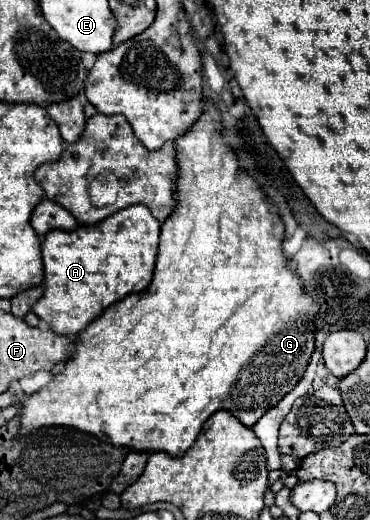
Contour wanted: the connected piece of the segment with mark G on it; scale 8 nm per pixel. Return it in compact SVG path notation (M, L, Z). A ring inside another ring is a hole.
M204 101L202 115L198 121L174 141L176 147L176 163L178 163L178 175L176 175L176 205L168 219L162 223L160 231L160 251L158 261L154 269L152 285L142 295L128 295L122 301L116 301L104 313L94 319L82 333L76 335L76 347L66 359L66 365L60 373L52 375L52 381L42 387L40 391L32 393L20 403L20 437L30 435L32 431L38 431L42 427L70 427L88 435L94 435L98 439L110 441L116 447L128 447L132 451L146 451L146 453L168 453L170 457L182 457L186 449L196 441L204 421L214 415L216 411L230 411L242 425L252 427L268 409L276 407L286 393L290 393L296 383L302 379L310 357L316 347L316 313L320 309L320 301L316 297L310 297L304 293L304 281L292 267L288 267L290 259L284 255L282 241L284 241L284 223L276 211L270 211L270 199L258 185L258 181L244 171L240 171L240 163L236 153L222 141L222 115L220 109L212 101Z

